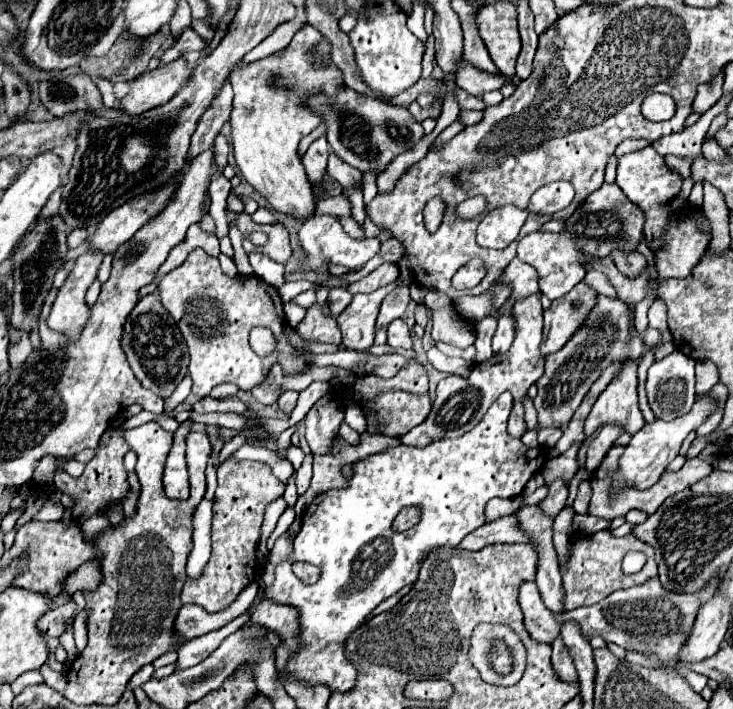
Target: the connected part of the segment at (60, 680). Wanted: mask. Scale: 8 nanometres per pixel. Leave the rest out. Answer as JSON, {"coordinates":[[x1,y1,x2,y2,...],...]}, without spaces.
{"coordinates":[[46,664,40,668,40,672,48,686,54,688,58,692,62,692,65,689,67,681,63,673,52,670]]}

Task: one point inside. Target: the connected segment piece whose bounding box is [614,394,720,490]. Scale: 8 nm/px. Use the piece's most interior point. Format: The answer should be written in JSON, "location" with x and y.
{"location":[650,450]}

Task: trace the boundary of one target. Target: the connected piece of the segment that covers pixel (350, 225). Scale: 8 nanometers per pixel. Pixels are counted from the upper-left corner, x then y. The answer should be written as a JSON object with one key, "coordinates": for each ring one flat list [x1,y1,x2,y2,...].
{"coordinates":[[340,218,340,222,342,222,342,226,344,226,344,232,346,232,350,238,354,238,354,240,364,238,364,230,362,230,362,226,360,226,358,222,354,222,354,218]]}

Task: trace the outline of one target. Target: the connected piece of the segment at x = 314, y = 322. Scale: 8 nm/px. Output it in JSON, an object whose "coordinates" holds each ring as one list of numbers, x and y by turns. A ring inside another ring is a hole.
{"coordinates":[[318,302,306,310,304,320,298,326,294,326,294,332,298,332,298,336,306,342,328,342,336,346,342,344,336,318,332,314,324,314]]}

